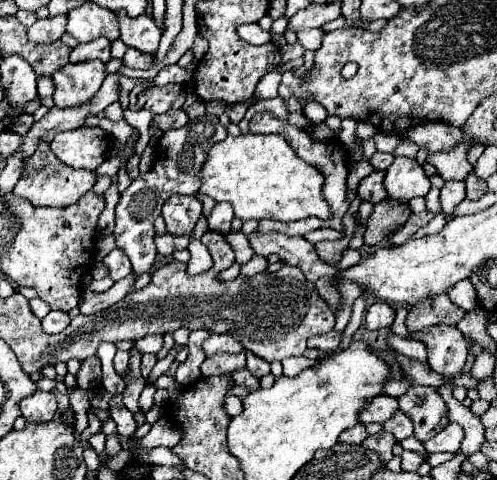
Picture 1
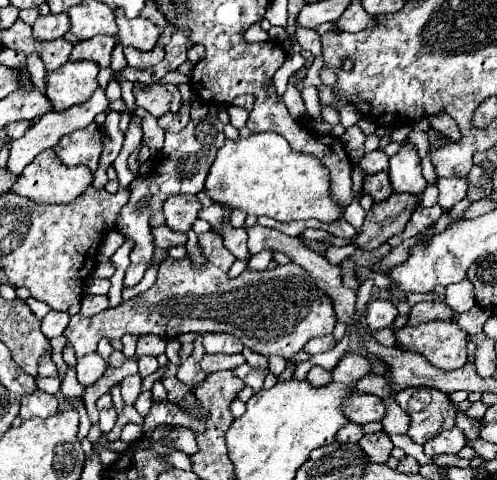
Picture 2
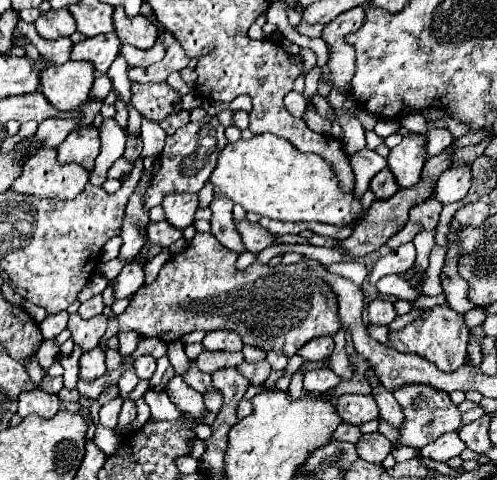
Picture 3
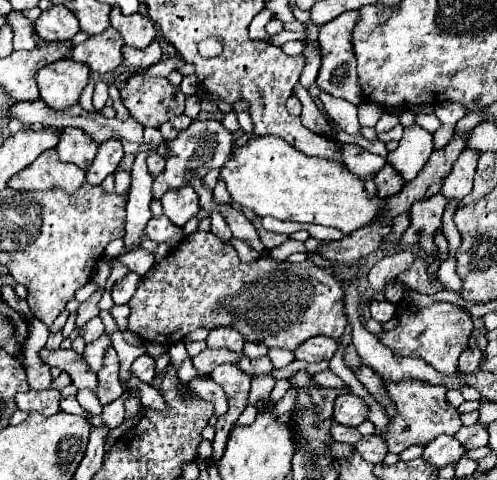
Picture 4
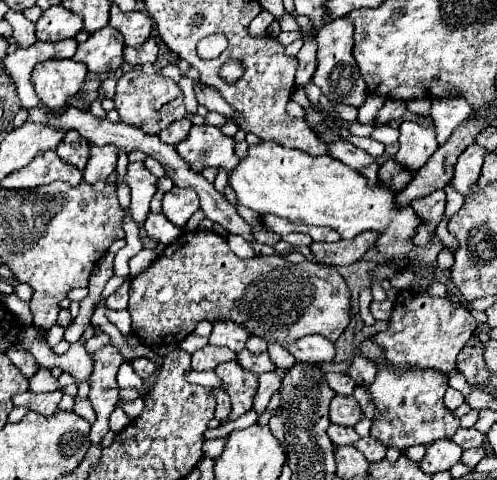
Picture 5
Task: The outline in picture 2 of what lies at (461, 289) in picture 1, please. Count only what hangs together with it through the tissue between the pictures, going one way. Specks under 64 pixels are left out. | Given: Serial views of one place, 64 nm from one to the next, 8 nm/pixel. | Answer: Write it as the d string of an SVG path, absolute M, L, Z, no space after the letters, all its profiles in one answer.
M462 280L458 284L450 284L446 288L446 304L456 314L462 314L462 312L470 310L476 304L476 300L472 296L472 284L468 280Z

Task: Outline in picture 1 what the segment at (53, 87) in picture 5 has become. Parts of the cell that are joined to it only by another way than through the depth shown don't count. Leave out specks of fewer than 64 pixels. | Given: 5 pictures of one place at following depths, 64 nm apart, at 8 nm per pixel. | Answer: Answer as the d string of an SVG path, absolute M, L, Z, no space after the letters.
M100 60L66 64L52 74L54 106L68 108L86 104L98 92L104 78L104 64Z

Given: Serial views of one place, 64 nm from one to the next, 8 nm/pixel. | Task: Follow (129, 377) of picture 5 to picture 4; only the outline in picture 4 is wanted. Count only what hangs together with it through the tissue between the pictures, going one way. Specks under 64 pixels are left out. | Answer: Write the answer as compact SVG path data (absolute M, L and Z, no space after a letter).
M134 374L126 380L126 388L136 388L140 394L140 402L146 406L146 408L164 408L164 398L146 382L140 382Z

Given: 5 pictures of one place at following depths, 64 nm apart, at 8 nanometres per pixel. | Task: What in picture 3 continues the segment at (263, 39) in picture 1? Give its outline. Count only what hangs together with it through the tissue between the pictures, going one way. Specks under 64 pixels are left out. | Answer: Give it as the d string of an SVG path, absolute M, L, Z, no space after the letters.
M260 14L260 16L254 20L254 24L252 24L250 30L248 30L248 36L250 36L252 40L262 40L262 38L264 38L264 32L262 32L264 22L266 22L266 14Z

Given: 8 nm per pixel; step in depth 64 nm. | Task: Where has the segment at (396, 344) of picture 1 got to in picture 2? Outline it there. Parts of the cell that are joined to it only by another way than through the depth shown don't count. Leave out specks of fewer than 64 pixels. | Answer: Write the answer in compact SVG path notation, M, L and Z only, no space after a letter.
M384 328L384 330L376 330L376 332L372 332L372 336L382 344L382 346L396 346L396 342L394 342L394 332L392 332L392 328Z

